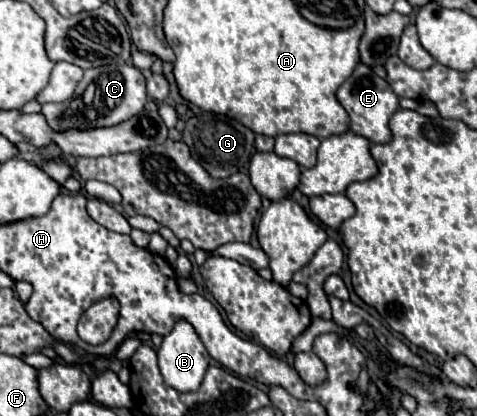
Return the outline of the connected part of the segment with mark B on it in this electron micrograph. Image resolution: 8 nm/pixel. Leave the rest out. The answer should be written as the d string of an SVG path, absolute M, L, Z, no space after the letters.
M179 318L175 322L173 330L167 336L163 336L163 344L157 350L157 358L159 358L159 370L161 370L163 378L165 378L165 382L171 388L179 390L179 392L193 392L193 390L197 390L201 386L201 380L203 380L205 370L207 370L209 360L211 360L211 356L207 354L203 342L199 340L195 328L183 318Z

